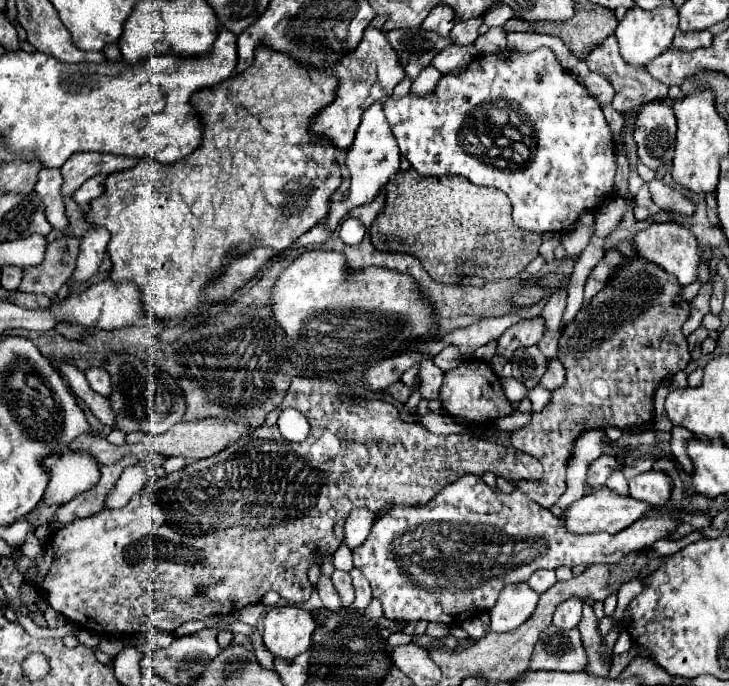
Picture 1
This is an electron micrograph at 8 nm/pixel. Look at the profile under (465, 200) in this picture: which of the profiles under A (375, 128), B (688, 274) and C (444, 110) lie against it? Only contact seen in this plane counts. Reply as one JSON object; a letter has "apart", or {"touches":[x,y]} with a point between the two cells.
{"A":{"touches":[389,179]},"B":"apart","C":{"touches":[482,185]}}

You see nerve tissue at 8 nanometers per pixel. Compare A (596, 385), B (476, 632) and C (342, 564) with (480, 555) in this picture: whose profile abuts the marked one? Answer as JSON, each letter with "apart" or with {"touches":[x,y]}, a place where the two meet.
{"A":{"touches":[536,502]},"B":{"touches":[470,617]},"C":{"touches":[353,558]}}

